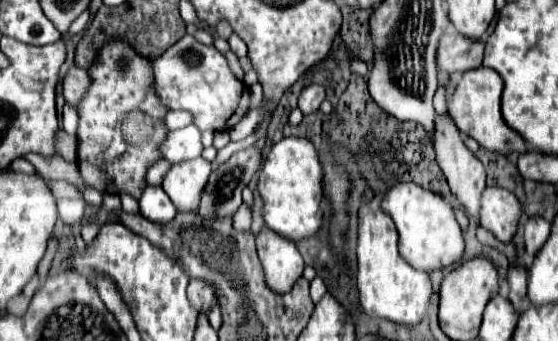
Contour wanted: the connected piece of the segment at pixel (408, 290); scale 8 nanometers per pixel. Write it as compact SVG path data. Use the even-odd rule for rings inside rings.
M374 196L358 210L358 290L360 304L370 316L402 324L418 324L428 310L432 286L426 272L412 268L398 252L398 232L382 212L382 196Z

